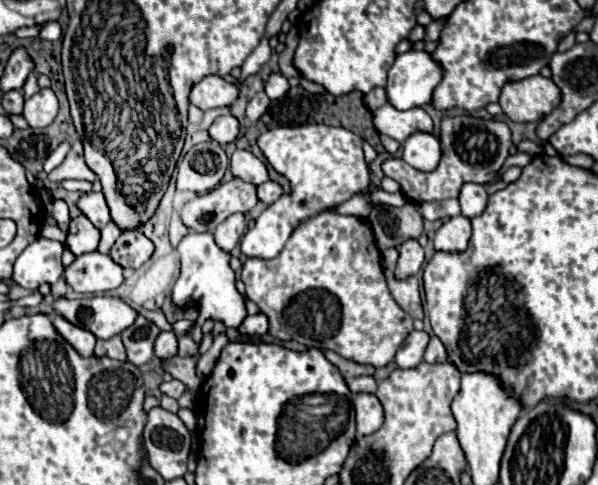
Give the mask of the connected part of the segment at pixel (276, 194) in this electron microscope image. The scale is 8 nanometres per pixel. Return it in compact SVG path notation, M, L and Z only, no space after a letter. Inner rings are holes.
M264 182L264 184L260 184L258 186L258 198L260 198L260 202L264 202L264 204L272 204L272 202L276 202L280 196L284 194L284 190L282 190L282 186L278 184L278 182Z

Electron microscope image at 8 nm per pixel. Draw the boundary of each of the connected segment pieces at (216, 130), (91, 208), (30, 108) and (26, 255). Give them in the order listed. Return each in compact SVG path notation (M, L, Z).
M226 114L226 116L216 118L208 132L210 132L212 140L216 140L218 144L228 144L228 142L236 140L236 136L240 132L240 122L238 122L236 116Z
M88 192L88 194L80 196L78 208L80 208L82 214L88 216L88 220L90 220L96 228L100 228L100 230L112 220L112 218L110 218L110 212L108 212L108 204L106 204L102 192Z
M42 88L24 104L24 118L32 128L50 126L56 114L58 114L58 98L50 88Z
M36 238L16 260L14 280L28 290L38 290L42 284L54 284L62 272L62 244L56 240Z

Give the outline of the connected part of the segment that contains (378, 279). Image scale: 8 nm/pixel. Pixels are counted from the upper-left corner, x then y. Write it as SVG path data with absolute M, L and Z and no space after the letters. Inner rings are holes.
M320 212L320 214L316 214L314 218L308 218L308 220L300 222L300 224L294 228L292 236L288 238L288 242L286 242L286 246L284 246L284 250L280 252L278 258L274 258L274 260L246 260L246 262L244 262L242 282L246 284L246 296L248 296L254 304L258 304L258 308L260 308L262 314L268 316L268 320L270 320L270 330L268 330L268 332L270 332L274 338L278 338L278 340L296 340L296 342L300 342L300 344L304 344L304 346L308 346L308 348L334 350L334 352L338 352L340 356L344 356L344 358L348 358L348 360L354 360L354 362L358 362L358 364L370 364L370 366L374 366L374 368L386 366L390 360L394 360L394 354L396 354L396 350L400 348L400 344L406 340L408 332L414 330L414 328L412 328L412 316L408 316L408 314L396 304L396 300L392 298L392 294L388 292L388 284L386 284L386 278L384 278L384 272L382 272L382 264L380 264L380 250L376 252L376 242L374 242L372 228L370 228L368 220L358 218L358 216L344 216L344 214ZM276 288L284 288L286 294L288 294L288 290L292 292L290 296L286 296L286 298L282 300L282 308L280 308L280 310L274 310L274 308L270 306L270 302L268 302L270 292L276 290Z

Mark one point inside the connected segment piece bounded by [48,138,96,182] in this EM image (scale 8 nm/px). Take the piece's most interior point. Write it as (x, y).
(73, 166)

